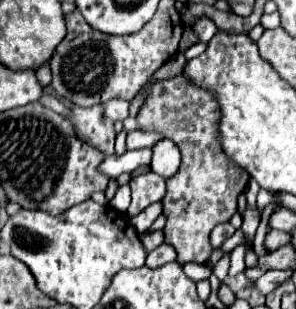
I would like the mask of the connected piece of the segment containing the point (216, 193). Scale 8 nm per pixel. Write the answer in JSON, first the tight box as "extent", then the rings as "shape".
{"extent":[136,74,250,266],"shape":[[[182,74],[154,84],[136,118],[142,130],[164,132],[182,154],[182,164],[176,176],[166,180],[168,190],[162,198],[162,214],[166,216],[164,242],[176,250],[176,262],[180,266],[188,262],[206,264],[212,254],[210,232],[216,224],[228,222],[236,214],[236,200],[246,190],[250,174],[220,152],[220,140],[216,140],[216,108],[210,108],[206,100],[200,102]]]}

